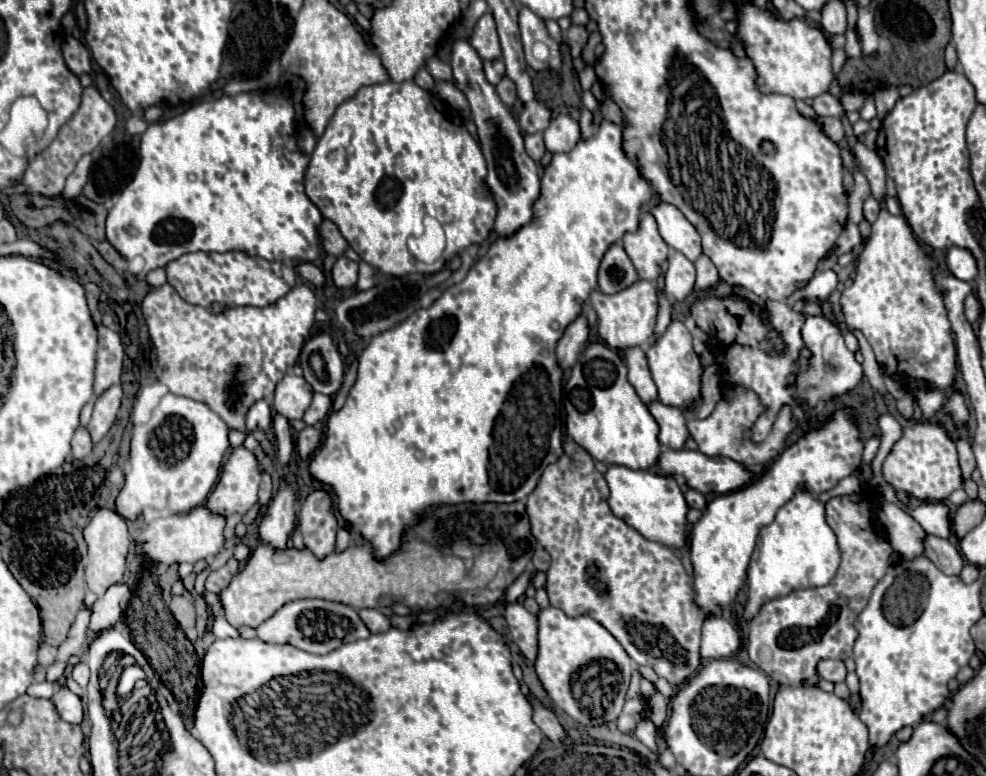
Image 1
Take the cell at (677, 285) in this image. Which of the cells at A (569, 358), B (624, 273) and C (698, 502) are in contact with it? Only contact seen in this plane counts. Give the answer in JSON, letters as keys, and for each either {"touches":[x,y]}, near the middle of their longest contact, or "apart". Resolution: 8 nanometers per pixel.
{"A":"apart","B":"apart","C":"apart"}

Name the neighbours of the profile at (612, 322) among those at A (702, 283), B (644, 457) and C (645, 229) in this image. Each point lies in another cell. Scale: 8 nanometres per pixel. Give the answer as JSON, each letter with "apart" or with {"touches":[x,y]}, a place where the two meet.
{"A":"apart","B":{"touches":[611,348]},"C":{"touches":[648,280]}}

